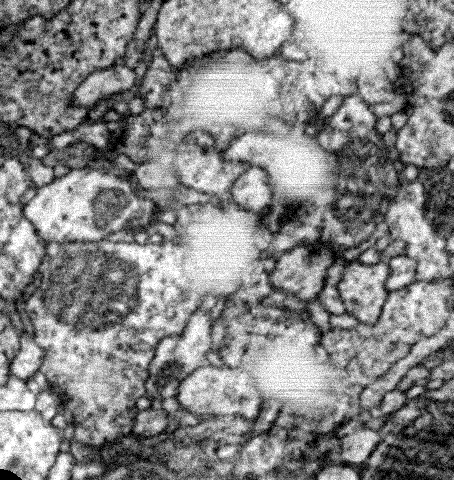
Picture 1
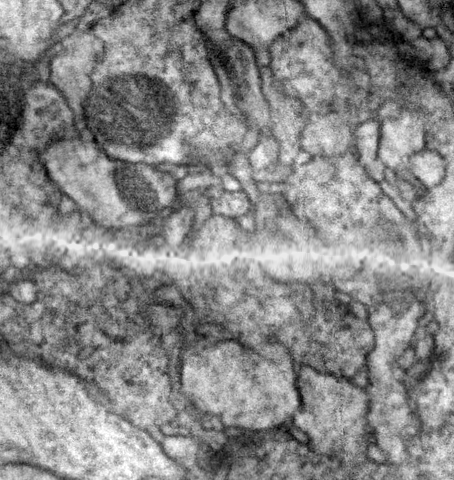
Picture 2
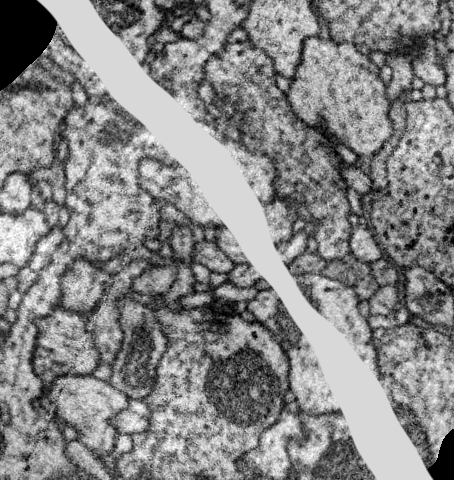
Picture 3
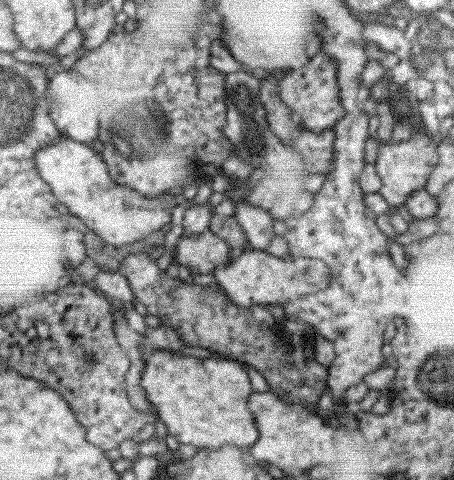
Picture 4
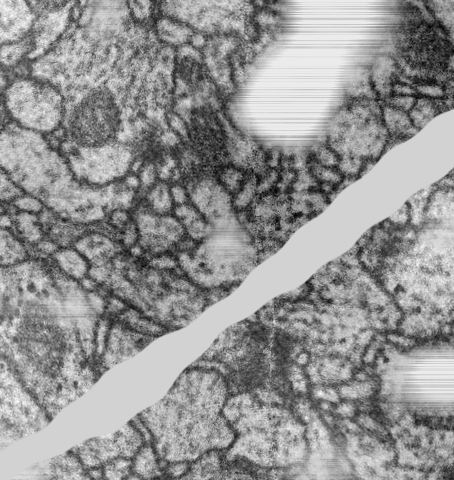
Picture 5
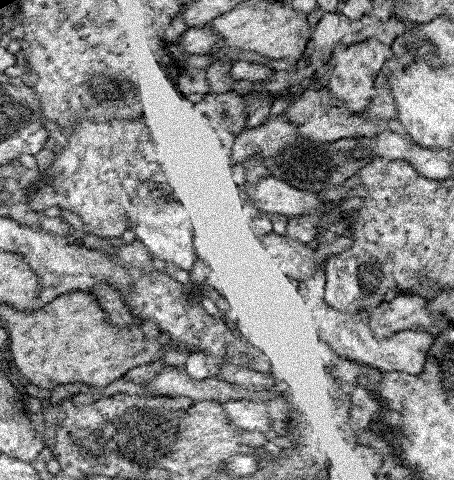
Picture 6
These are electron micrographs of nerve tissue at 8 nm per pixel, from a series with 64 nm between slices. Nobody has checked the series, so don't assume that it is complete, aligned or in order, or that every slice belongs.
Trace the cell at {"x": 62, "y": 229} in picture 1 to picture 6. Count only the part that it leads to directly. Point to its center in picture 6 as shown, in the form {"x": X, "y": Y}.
{"x": 406, "y": 350}

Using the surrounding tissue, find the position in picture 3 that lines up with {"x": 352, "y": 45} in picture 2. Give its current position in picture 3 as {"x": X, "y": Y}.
{"x": 11, "y": 336}

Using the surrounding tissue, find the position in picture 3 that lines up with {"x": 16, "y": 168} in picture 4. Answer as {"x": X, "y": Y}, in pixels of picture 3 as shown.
{"x": 399, "y": 388}

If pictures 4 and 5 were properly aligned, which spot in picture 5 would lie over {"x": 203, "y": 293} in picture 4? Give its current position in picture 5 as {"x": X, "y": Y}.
{"x": 164, "y": 280}

